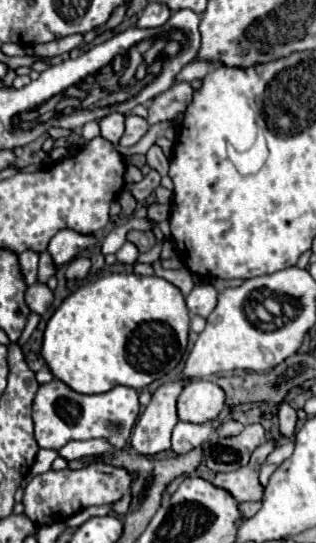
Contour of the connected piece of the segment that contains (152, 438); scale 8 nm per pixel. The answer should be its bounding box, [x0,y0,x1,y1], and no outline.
[131,381,183,455]

